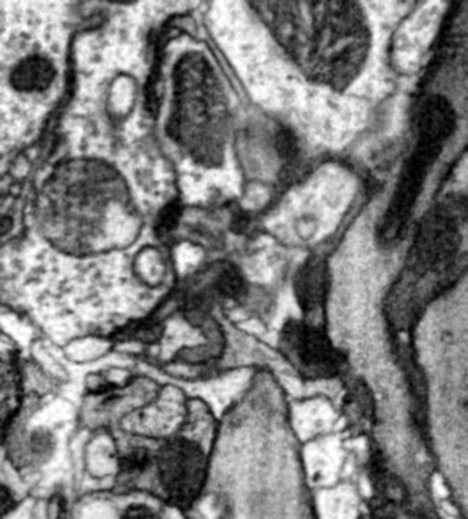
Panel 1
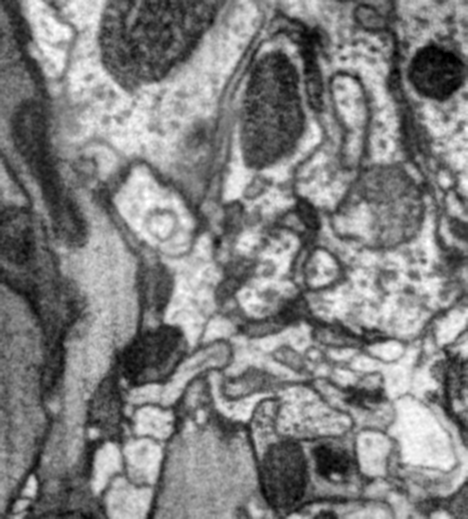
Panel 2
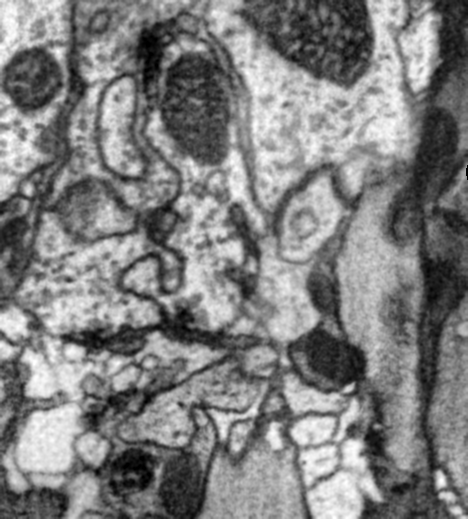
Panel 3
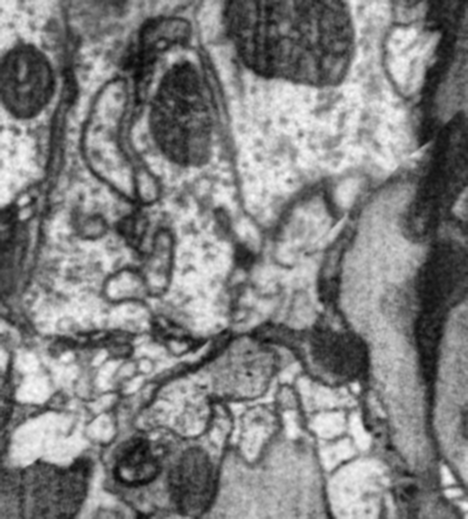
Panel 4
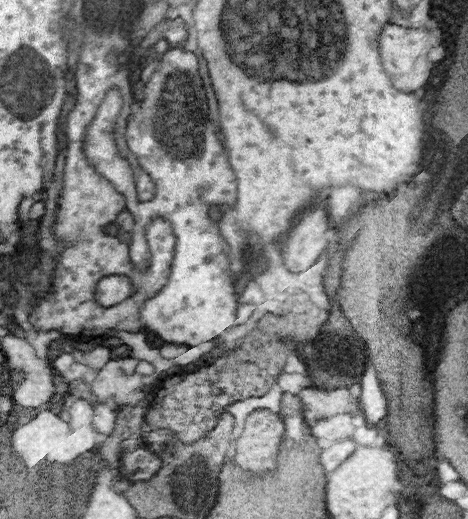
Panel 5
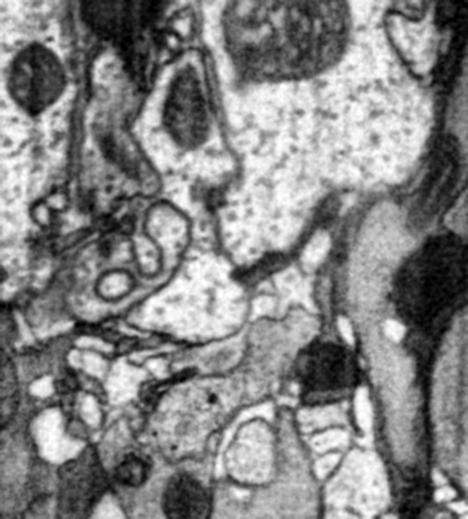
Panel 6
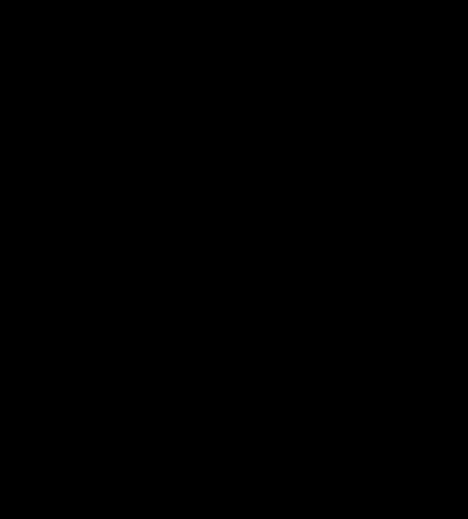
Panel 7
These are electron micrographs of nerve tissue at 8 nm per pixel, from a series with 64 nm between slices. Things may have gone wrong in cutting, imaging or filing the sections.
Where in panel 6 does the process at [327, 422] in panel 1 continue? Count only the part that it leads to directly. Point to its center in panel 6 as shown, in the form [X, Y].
[329, 441]

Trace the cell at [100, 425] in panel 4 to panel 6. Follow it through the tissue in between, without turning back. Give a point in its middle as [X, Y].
[90, 410]

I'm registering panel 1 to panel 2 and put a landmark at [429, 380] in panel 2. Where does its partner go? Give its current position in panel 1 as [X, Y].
[38, 380]

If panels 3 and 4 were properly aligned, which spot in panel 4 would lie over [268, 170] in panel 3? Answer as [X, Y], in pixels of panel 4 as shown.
[258, 177]

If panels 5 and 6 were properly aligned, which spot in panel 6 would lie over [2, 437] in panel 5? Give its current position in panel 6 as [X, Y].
[11, 430]

